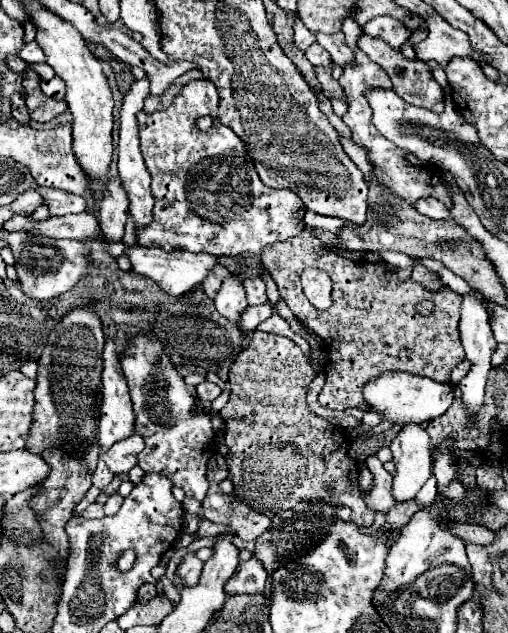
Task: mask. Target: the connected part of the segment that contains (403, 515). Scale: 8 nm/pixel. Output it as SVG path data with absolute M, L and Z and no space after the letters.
M414 501L396 505L396 509L392 509L392 513L388 513L388 525L392 523L392 525L396 525L398 529L402 529L418 509L420 509L420 507L418 507Z

